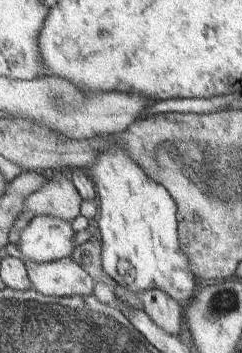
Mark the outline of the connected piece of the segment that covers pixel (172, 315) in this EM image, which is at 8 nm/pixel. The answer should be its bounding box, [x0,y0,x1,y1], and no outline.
[141,288,185,336]

